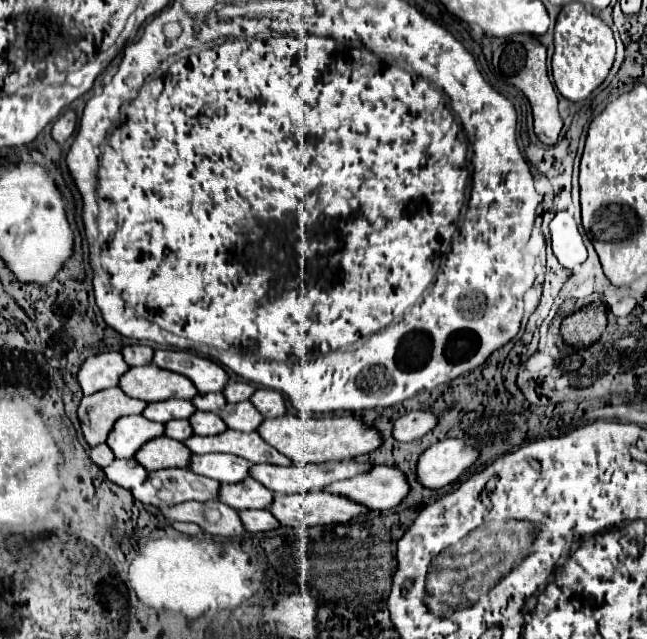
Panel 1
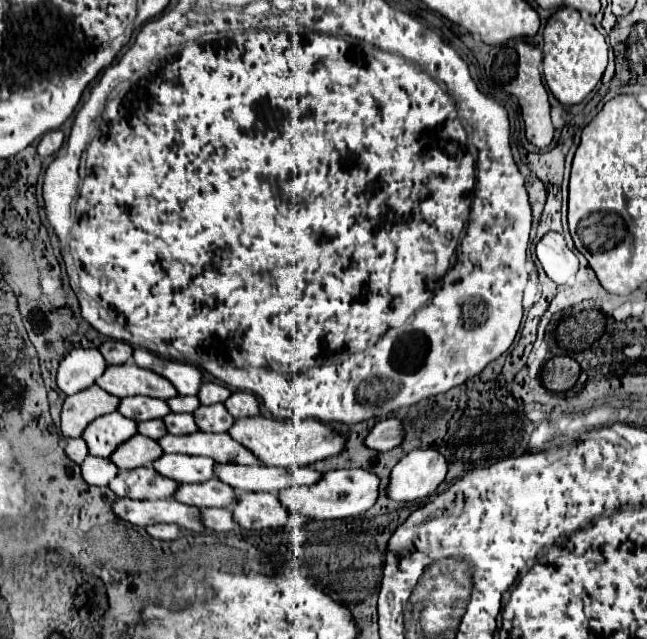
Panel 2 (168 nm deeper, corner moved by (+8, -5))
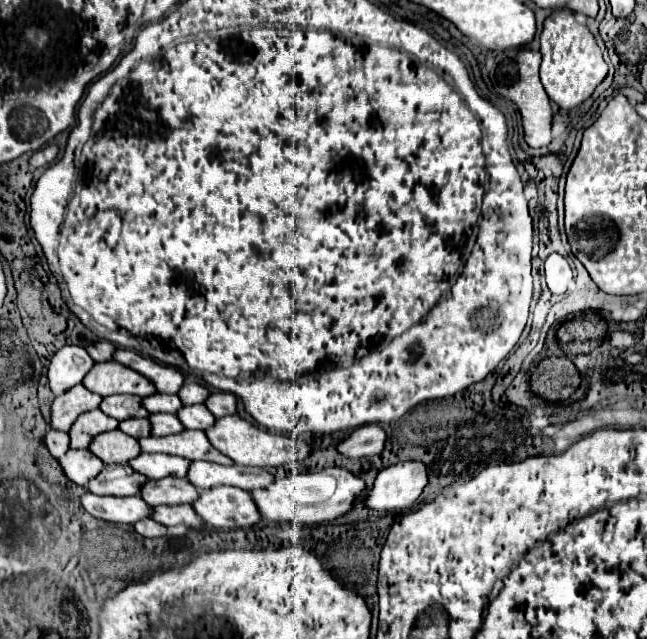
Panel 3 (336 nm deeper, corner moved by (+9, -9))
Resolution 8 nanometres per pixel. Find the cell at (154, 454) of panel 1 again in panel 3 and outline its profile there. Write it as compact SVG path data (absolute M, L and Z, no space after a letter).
M110 430L106 434L98 434L90 442L88 450L104 464L126 464L140 454L140 444L136 438L126 436L120 430Z

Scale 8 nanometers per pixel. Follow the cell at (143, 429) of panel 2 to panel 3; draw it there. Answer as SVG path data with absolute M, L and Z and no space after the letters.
M130 418L130 420L122 420L118 426L124 434L134 436L134 438L142 438L142 436L150 436L150 422L146 418Z

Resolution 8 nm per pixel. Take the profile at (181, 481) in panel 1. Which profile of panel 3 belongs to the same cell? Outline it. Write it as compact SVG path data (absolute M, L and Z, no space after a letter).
M106 464L86 488L100 496L134 496L146 480L148 478L134 472L130 464Z

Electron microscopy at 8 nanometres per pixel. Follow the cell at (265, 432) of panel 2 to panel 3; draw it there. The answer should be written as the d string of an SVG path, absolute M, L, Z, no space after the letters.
M238 414L234 416L224 416L222 420L216 420L208 430L206 436L210 440L210 444L220 450L224 456L232 458L234 464L242 464L242 466L258 466L258 468L268 468L268 466L284 466L288 460L298 460L302 462L310 450L302 440L290 438L286 434L272 434L268 430L262 430L250 422L246 422L244 418L240 418Z

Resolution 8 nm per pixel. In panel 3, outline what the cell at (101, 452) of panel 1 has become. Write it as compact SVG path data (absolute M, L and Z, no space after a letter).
M48 430L46 436L44 436L44 444L46 448L50 450L50 454L54 458L60 458L68 448L70 448L70 440L68 440L68 434L66 432L58 432L58 430Z

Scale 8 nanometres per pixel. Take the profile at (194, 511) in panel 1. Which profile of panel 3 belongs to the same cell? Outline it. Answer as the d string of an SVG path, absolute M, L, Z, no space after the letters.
M86 492L80 496L82 508L92 514L94 518L106 520L106 522L126 522L134 524L142 518L150 516L150 506L140 500L140 496L96 496L92 492Z

